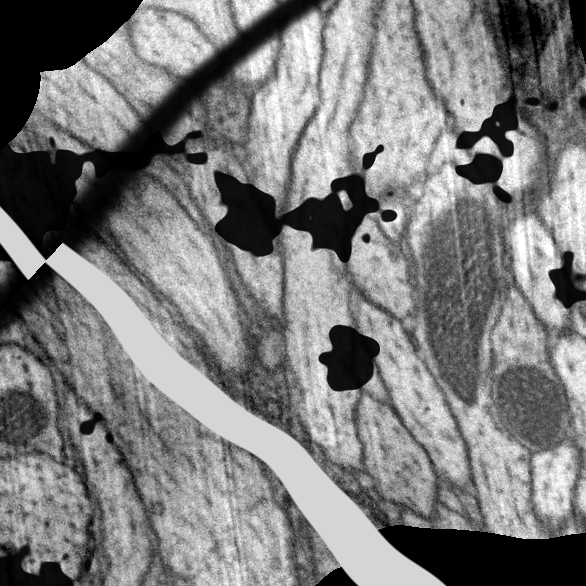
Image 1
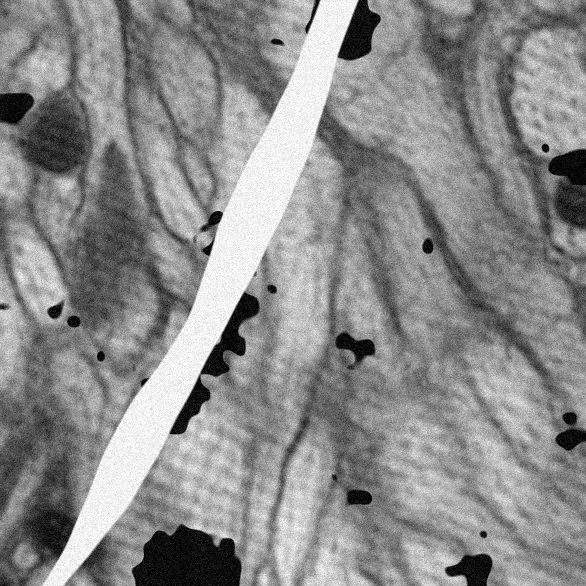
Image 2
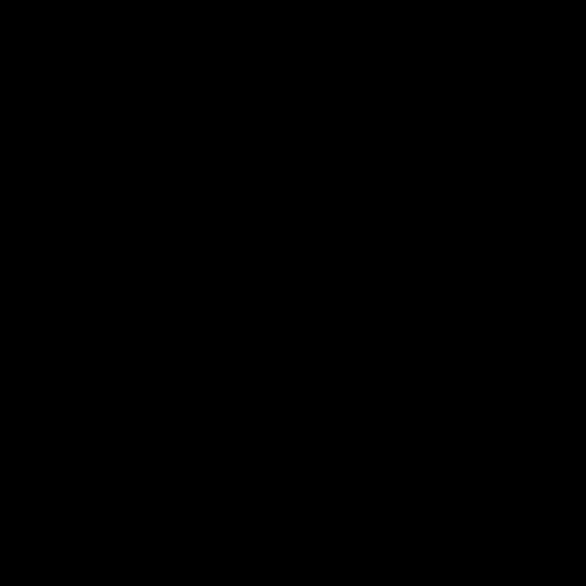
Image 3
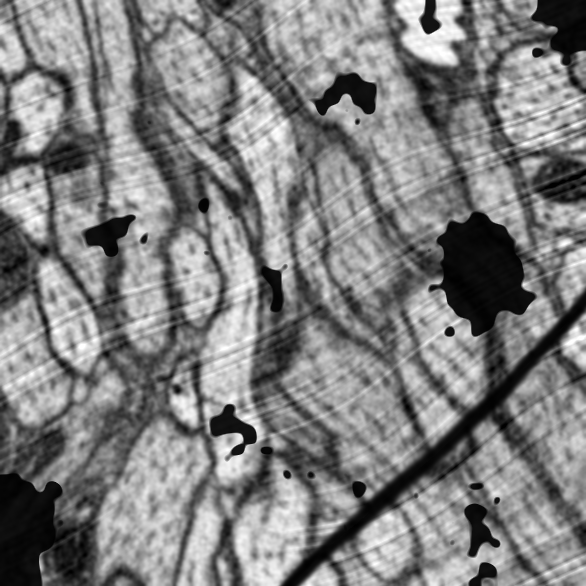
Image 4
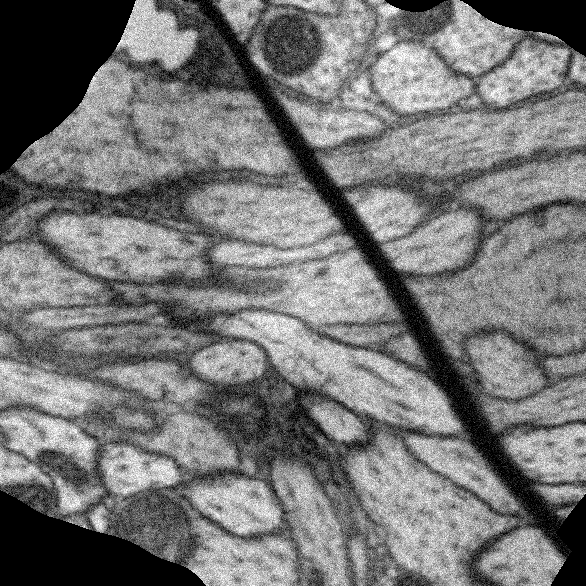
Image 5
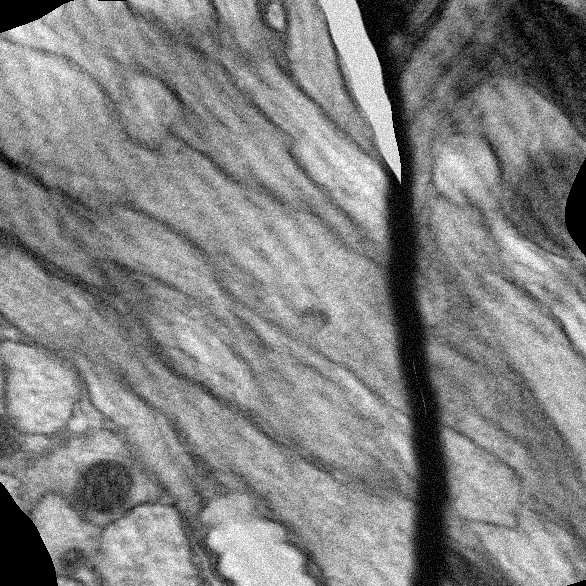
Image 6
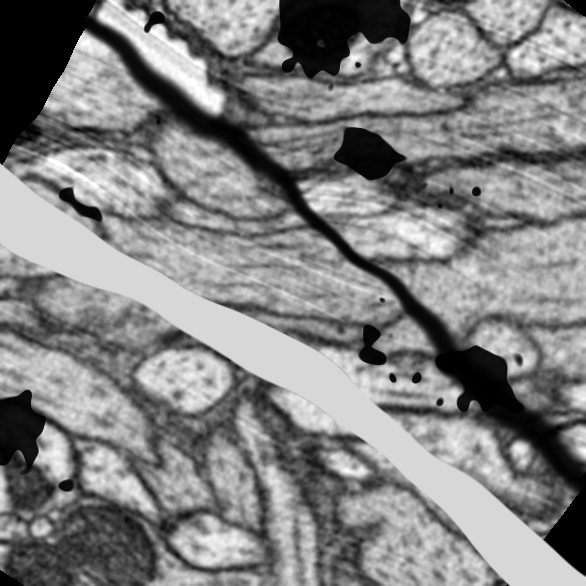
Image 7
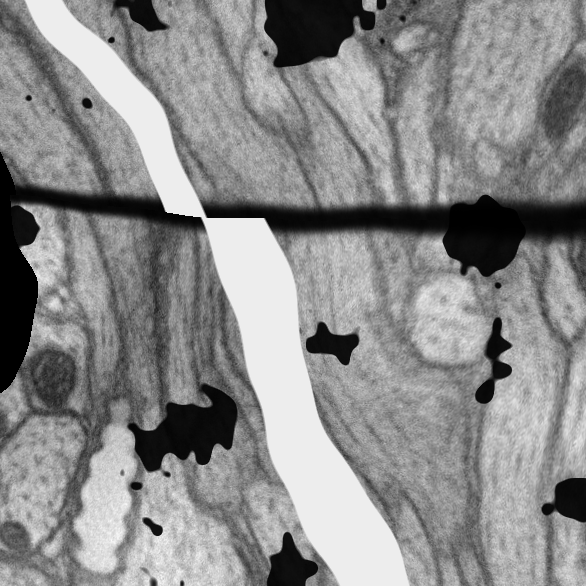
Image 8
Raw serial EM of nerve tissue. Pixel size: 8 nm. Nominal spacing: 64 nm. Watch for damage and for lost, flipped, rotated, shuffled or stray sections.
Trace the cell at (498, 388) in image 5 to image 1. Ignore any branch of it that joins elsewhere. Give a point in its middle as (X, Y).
(168, 38)

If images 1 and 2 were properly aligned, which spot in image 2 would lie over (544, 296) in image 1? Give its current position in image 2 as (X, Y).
(26, 234)

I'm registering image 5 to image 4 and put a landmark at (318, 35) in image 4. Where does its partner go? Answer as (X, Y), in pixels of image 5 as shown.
(102, 132)

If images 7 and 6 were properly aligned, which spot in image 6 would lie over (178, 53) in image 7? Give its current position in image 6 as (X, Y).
(222, 539)

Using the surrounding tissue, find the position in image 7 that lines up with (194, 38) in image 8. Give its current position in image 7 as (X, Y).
(581, 287)

